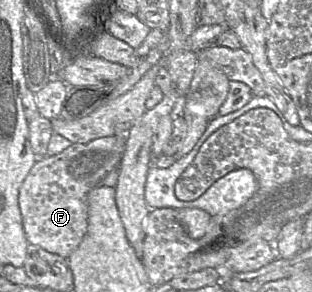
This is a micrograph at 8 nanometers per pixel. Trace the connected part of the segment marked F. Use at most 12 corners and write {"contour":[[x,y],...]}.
{"contour":[[124,136],[35,162],[18,197],[28,243],[69,258],[88,194]]}

